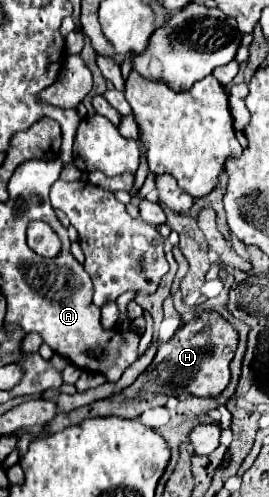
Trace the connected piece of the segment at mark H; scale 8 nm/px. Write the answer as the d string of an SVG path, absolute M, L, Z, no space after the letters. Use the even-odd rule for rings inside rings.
M203 310L197 318L185 322L173 338L169 338L165 344L159 346L157 356L153 360L153 364L125 390L121 390L119 394L105 398L105 400L97 400L89 406L71 410L67 412L59 412L55 416L55 420L51 420L41 436L49 436L55 434L67 426L73 424L81 424L81 420L87 418L97 418L97 416L121 416L121 418L139 418L145 410L155 408L155 406L165 406L169 400L169 394L189 394L189 396L199 396L199 398L217 398L229 384L231 380L231 360L235 356L239 344L239 334L235 330L235 326L231 326L231 322L227 322L219 312L215 310Z

